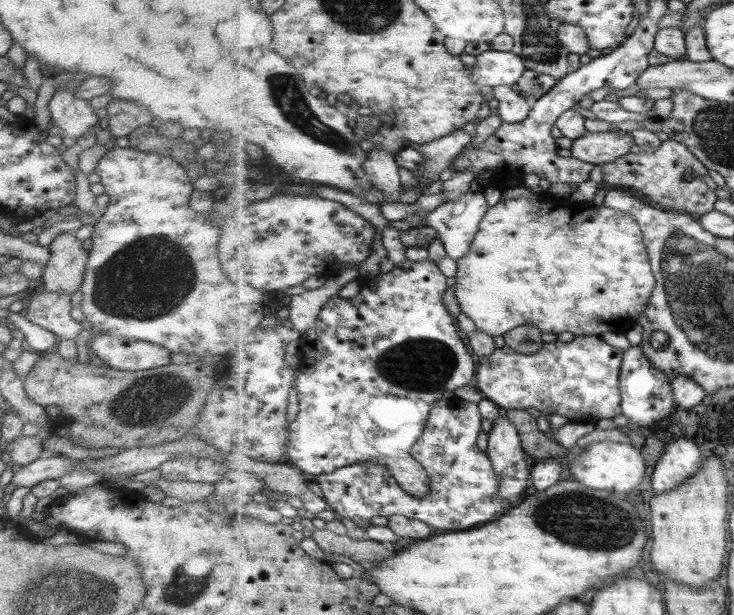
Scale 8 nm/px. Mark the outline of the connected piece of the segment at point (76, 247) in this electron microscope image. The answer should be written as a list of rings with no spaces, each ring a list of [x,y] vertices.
[[[68,231],[56,235],[52,244],[48,246],[50,249],[50,257],[43,269],[40,286],[48,292],[59,292],[72,296],[74,292],[78,292],[83,283],[83,278],[87,269],[88,251],[82,248],[82,243],[75,231]]]

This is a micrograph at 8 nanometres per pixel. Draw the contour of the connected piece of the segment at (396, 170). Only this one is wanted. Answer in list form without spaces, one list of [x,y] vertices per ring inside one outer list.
[[[380,148],[373,149],[369,152],[369,159],[364,166],[373,184],[389,196],[388,202],[401,201],[403,186],[400,180],[401,166],[397,155]]]

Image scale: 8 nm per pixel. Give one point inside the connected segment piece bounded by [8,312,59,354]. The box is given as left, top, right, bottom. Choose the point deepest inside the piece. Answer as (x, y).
(38, 339)

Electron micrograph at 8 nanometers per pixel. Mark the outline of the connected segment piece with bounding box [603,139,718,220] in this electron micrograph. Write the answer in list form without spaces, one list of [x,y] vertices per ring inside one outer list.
[[[668,139],[654,153],[641,151],[630,153],[616,162],[604,165],[604,183],[607,187],[628,188],[640,194],[649,203],[666,209],[678,209],[700,219],[716,208],[718,194],[700,176],[708,174],[708,168],[687,144]]]

